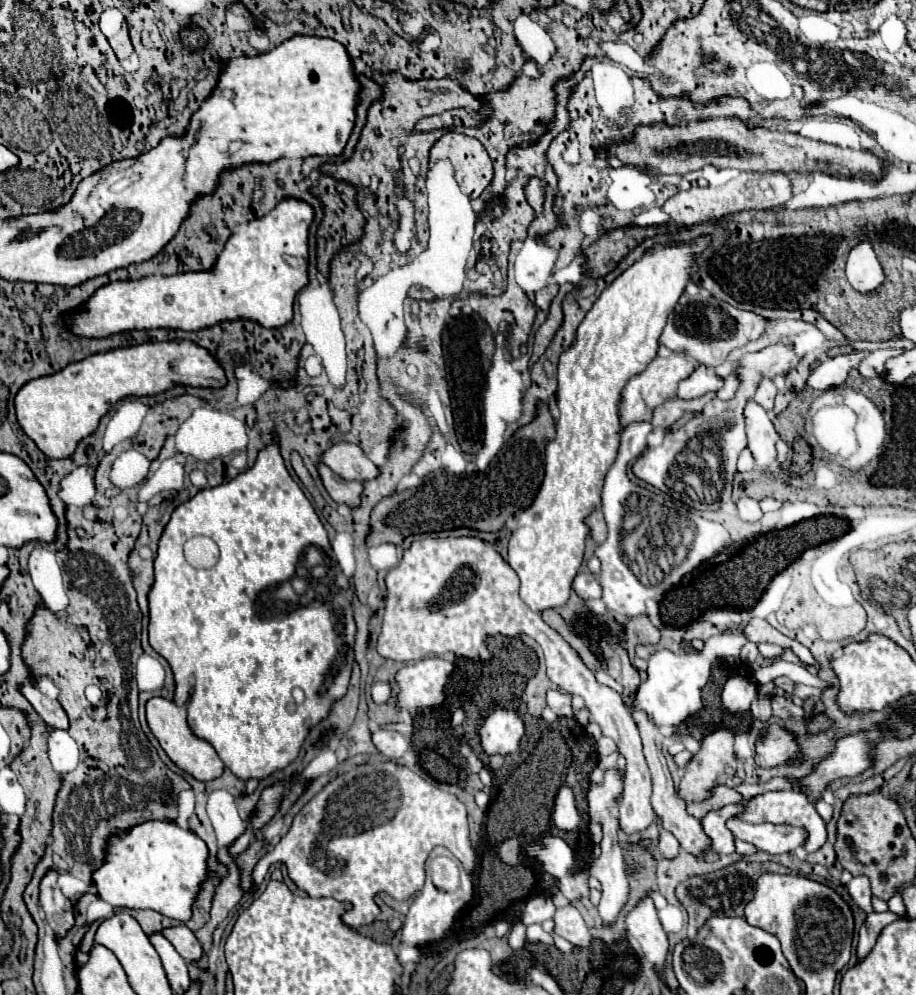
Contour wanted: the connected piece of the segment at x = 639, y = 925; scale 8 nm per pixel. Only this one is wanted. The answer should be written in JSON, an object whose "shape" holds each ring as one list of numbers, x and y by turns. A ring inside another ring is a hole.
{"shape":[[650,897,642,899,626,917,629,947,641,960,648,961,658,975,664,975,668,957,668,937,658,921,658,913]]}

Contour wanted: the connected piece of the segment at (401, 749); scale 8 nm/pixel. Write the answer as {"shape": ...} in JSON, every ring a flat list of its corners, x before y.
{"shape":[[380,729,378,733,372,735,372,739,378,751,388,759,400,759,412,747,410,741,402,733,392,731,392,729]]}

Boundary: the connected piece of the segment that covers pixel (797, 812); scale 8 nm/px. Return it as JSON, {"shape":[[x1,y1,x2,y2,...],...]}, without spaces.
{"shape":[[768,791,764,795,758,795,754,799,750,799,746,811,740,815,742,821,746,823,786,823,786,825,794,825,794,827,804,827,808,831,808,843,804,843,806,851,812,853,812,851,818,851,824,843,826,843,826,823,822,821,822,817,816,813,814,805,808,803,808,797,800,791]]}

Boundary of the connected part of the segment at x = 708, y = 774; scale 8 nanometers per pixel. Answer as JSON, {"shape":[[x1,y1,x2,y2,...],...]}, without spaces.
{"shape":[[718,729,714,733,710,733,708,737,704,737,702,741,702,749,692,757,692,761,686,765,684,777,680,781,680,789,678,795,686,801,704,801,708,797,712,797,712,789,716,785,724,785,730,777,734,777,736,773,736,761,734,761,734,751,732,751,732,743,734,743,734,735,726,729]]}

